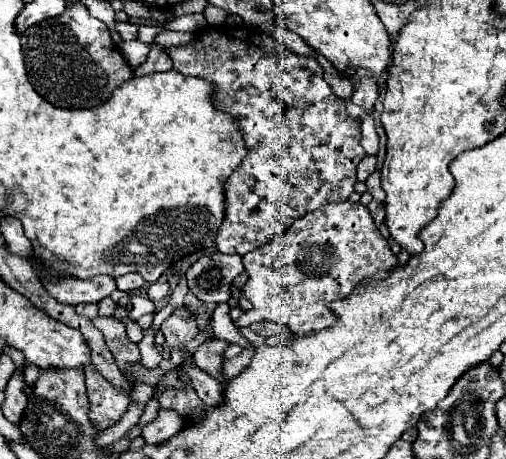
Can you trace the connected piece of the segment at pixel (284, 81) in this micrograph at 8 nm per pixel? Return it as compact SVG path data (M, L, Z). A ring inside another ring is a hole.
M224 27L226 31L214 31L204 34L204 39L192 39L188 45L180 45L180 47L170 47L164 49L168 53L168 57L174 63L174 69L182 75L194 75L194 77L202 77L206 81L210 81L214 85L214 95L212 95L212 103L216 109L226 111L232 119L238 121L238 129L244 135L244 143L246 143L246 157L240 163L240 167L236 167L236 171L228 177L228 181L224 183L224 225L220 225L220 233L216 233L216 249L220 253L236 253L236 255L246 255L252 249L258 249L260 245L266 245L268 241L272 241L272 237L280 235L284 229L288 229L288 225L292 225L292 221L304 217L304 213L308 211L316 211L322 205L328 203L340 203L346 201L350 197L350 193L354 191L356 185L356 167L358 163L366 157L362 145L360 145L360 119L350 117L346 113L346 103L344 99L338 99L330 85L324 81L322 77L322 67L318 65L318 61L314 57L300 57L298 53L292 53L290 49L284 49L284 45L280 45L280 41L276 41L274 37L268 37L268 33L262 33L260 37L256 37L254 33L250 33L250 29L246 27Z

